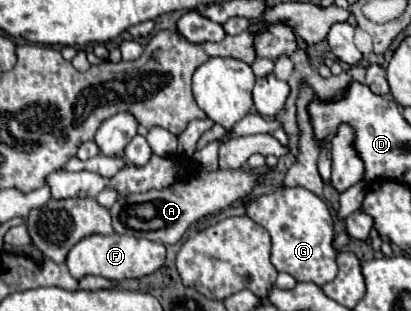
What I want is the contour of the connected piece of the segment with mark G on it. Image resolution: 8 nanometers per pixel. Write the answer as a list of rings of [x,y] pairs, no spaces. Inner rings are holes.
[[[293,187],[293,189],[283,189],[279,193],[269,193],[261,195],[259,199],[253,199],[247,207],[247,215],[265,227],[273,239],[271,247],[271,263],[277,267],[277,271],[285,271],[293,275],[297,281],[313,281],[315,285],[329,283],[337,275],[337,263],[335,263],[335,249],[331,247],[333,241],[333,217],[329,213],[329,207],[321,197],[311,193],[305,187]]]

